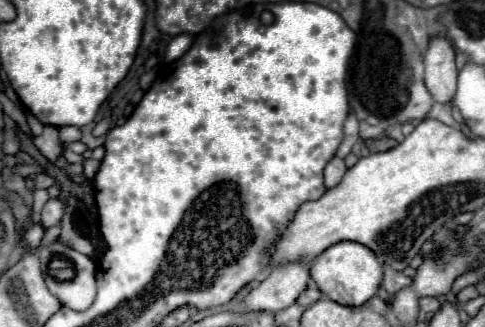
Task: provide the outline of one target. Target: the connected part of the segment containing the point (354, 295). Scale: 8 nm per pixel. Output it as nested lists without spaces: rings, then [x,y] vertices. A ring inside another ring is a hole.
[[[337,242],[311,262],[309,274],[311,280],[317,284],[317,288],[333,302],[345,306],[361,306],[371,296],[375,296],[383,278],[383,264],[375,258],[375,254],[367,246],[359,242]]]

